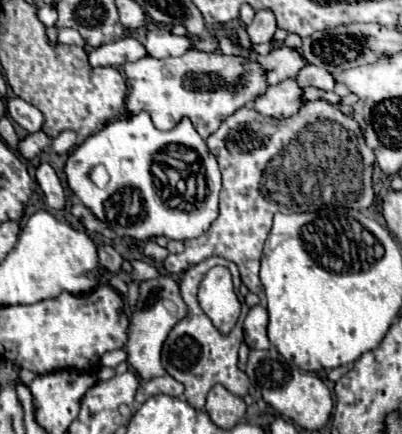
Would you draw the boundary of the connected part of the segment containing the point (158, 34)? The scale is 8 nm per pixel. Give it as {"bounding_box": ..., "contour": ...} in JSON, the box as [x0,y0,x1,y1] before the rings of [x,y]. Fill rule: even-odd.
{"bounding_box":[145,28,195,58],"contour":[[[155,28],[145,38],[147,54],[153,58],[169,58],[169,56],[181,56],[193,48],[195,38],[189,36],[175,36],[169,32],[169,28]]]}

